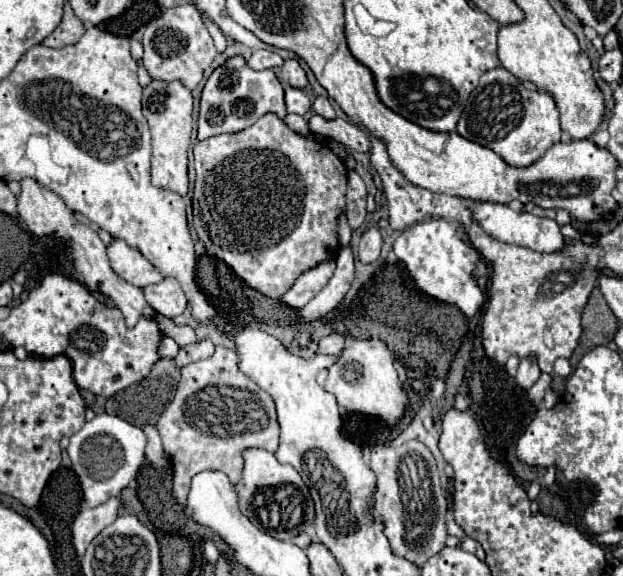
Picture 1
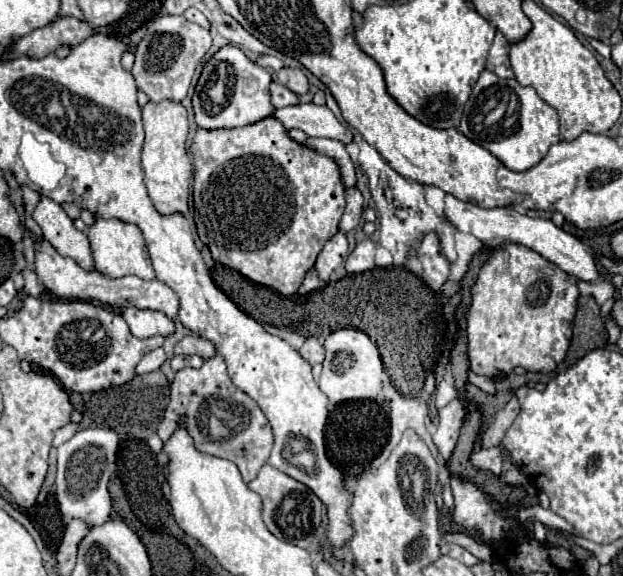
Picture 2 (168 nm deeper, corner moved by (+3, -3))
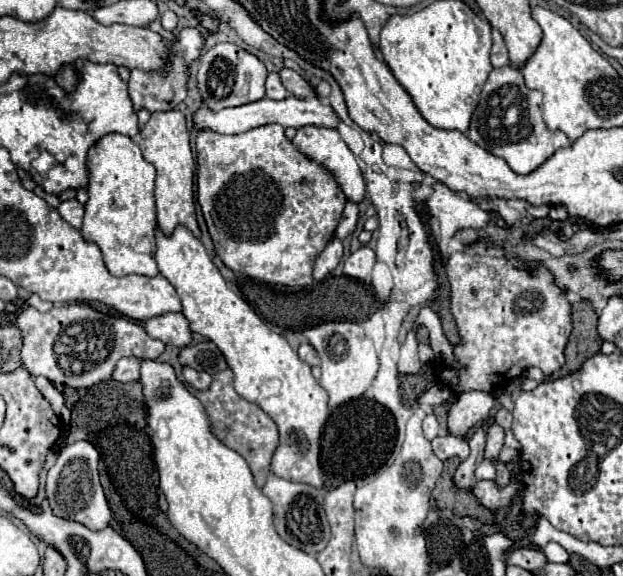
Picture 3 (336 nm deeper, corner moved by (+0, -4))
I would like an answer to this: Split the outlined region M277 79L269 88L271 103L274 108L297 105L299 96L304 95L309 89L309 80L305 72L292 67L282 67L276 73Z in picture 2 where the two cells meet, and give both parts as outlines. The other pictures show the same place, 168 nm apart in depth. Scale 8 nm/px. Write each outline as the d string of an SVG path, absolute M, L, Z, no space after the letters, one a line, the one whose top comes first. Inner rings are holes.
M282 67L276 73L276 82L288 87L290 91L296 93L296 95L304 95L309 89L309 80L306 78L305 72L301 69L294 69L292 67Z
M276 81L270 85L269 93L271 94L271 103L276 109L297 105L299 102L299 95L296 95L288 87L284 87L284 85Z

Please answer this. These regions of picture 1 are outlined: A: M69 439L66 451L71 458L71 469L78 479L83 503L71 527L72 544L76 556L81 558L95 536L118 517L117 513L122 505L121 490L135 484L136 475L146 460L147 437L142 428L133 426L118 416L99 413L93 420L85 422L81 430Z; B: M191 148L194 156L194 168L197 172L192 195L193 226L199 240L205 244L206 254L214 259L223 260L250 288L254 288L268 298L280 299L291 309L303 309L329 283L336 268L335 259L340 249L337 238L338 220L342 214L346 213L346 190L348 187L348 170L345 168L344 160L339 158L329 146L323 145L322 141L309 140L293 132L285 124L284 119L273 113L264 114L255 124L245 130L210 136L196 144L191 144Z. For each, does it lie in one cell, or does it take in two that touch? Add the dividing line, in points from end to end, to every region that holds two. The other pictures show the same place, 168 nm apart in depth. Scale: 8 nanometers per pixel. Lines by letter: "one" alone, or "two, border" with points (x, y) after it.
A: two, border (119, 497), (111, 497), (95, 507), (83, 506)
B: two, border (334, 260), (327, 259), (307, 269), (280, 299)

